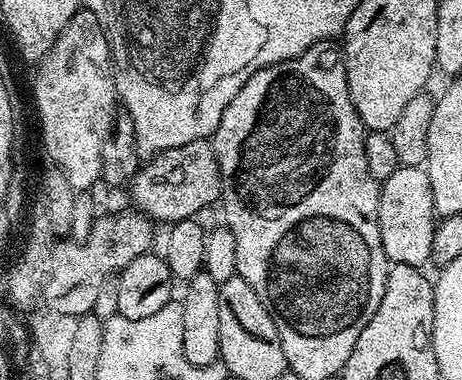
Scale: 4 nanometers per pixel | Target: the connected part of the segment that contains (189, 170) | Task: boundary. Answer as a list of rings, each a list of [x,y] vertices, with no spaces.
[[[201,138],[180,148],[168,148],[143,161],[128,183],[133,209],[155,223],[169,224],[201,215],[205,206],[222,196],[222,177],[213,141]]]

